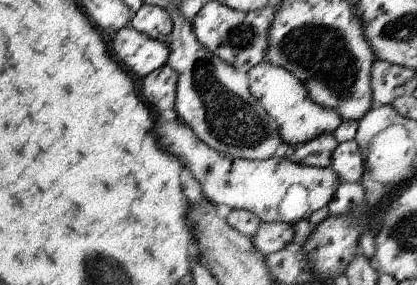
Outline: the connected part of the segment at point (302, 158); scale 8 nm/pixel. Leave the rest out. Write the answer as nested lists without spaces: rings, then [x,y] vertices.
[[[333,133],[321,134],[311,142],[295,144],[295,146],[288,145],[284,157],[299,164],[299,166],[329,168],[337,145],[337,140],[335,140]]]

